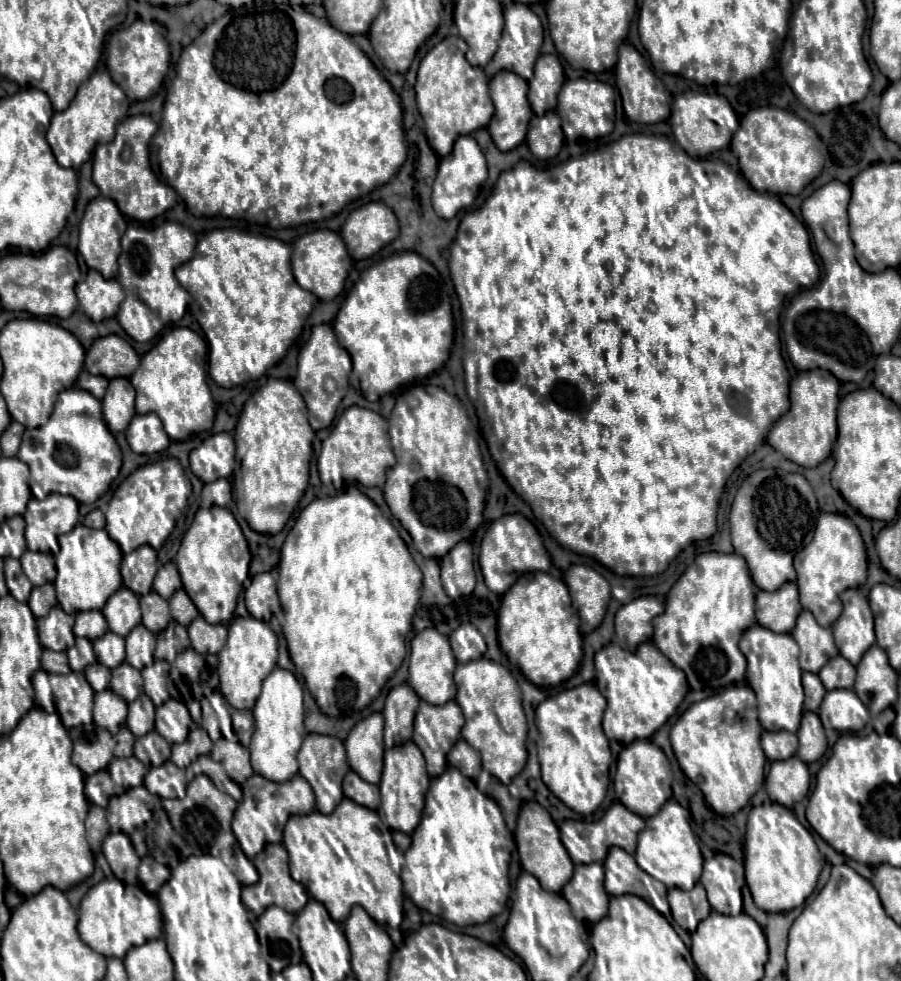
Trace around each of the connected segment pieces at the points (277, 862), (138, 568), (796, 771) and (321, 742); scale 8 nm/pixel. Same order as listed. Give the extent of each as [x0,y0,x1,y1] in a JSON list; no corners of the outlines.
[[241,844,305,916],[121,546,157,596],[765,756,811,808],[297,734,349,814]]

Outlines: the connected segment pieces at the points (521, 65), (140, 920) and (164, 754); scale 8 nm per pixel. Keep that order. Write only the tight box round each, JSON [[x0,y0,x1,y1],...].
[[491,2,543,80],[77,878,163,958],[135,730,171,766]]

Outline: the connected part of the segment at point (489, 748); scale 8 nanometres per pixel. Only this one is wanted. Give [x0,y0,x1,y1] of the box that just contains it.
[455,658,527,784]

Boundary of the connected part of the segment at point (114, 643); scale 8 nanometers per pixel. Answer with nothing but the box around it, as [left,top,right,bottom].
[93,632,125,668]

